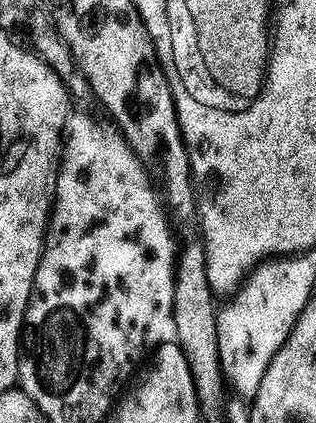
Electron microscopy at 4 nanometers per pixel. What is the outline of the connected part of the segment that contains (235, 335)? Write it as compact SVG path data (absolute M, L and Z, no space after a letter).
M246 284L226 305L229 306L226 309L222 308L217 314L219 355L222 359L225 379L228 388L236 396L238 393L246 403L252 403L259 395L259 387L263 387L263 375L267 375L275 355L279 355L283 343L287 343L288 337L281 337L281 321L277 321L277 317L281 317L281 305L289 305L289 293L285 293L285 289L251 289Z

